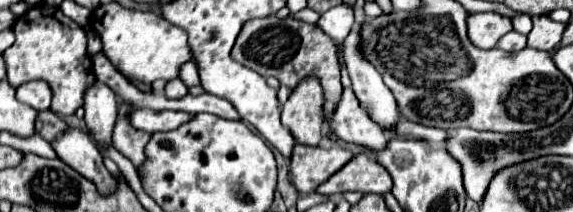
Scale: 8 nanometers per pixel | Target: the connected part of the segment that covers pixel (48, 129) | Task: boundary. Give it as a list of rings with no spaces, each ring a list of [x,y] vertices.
[[[45,110],[37,116],[37,132],[41,138],[45,138],[47,142],[53,142],[57,136],[65,134],[69,130],[69,126],[51,110]]]

